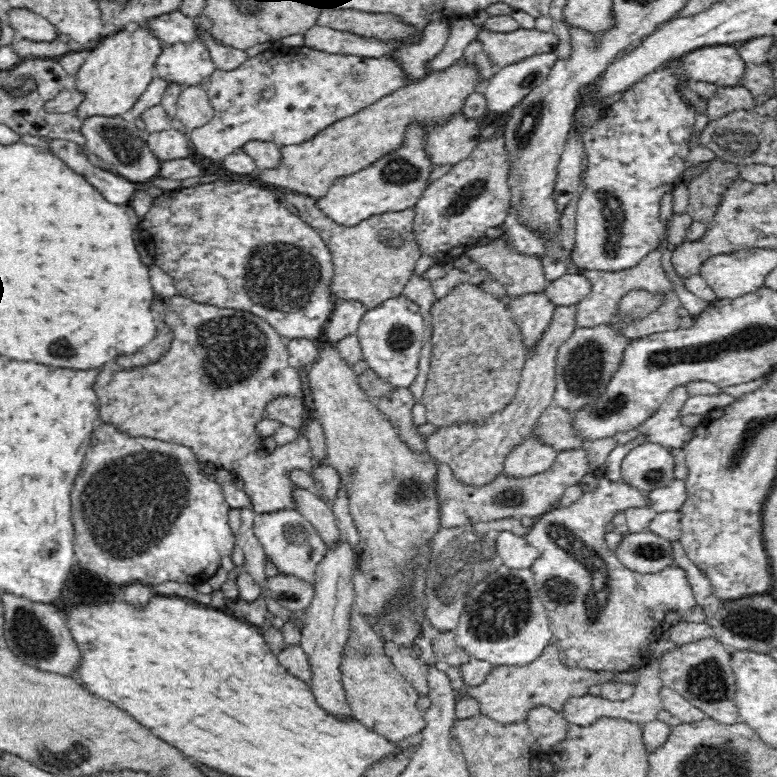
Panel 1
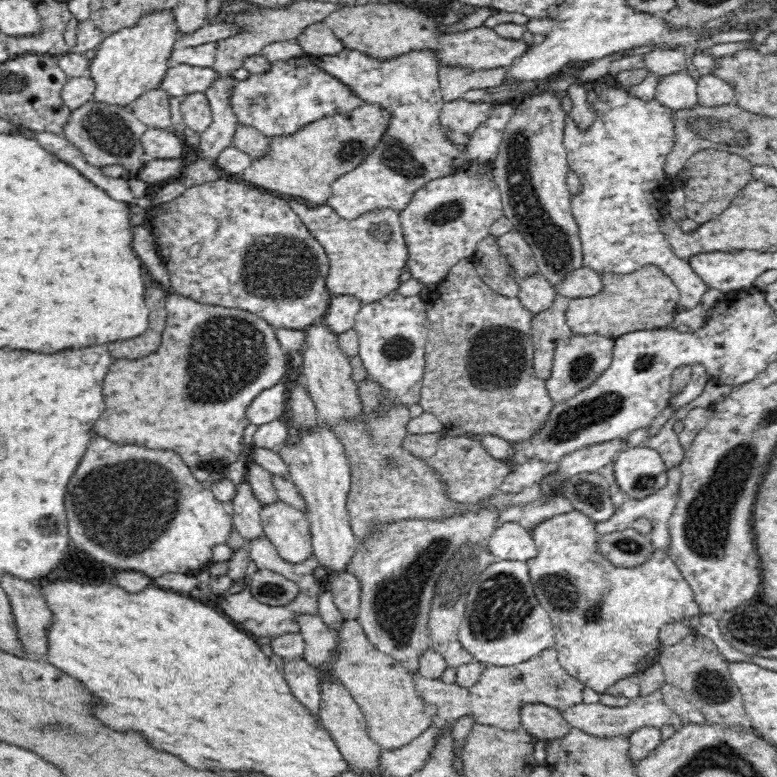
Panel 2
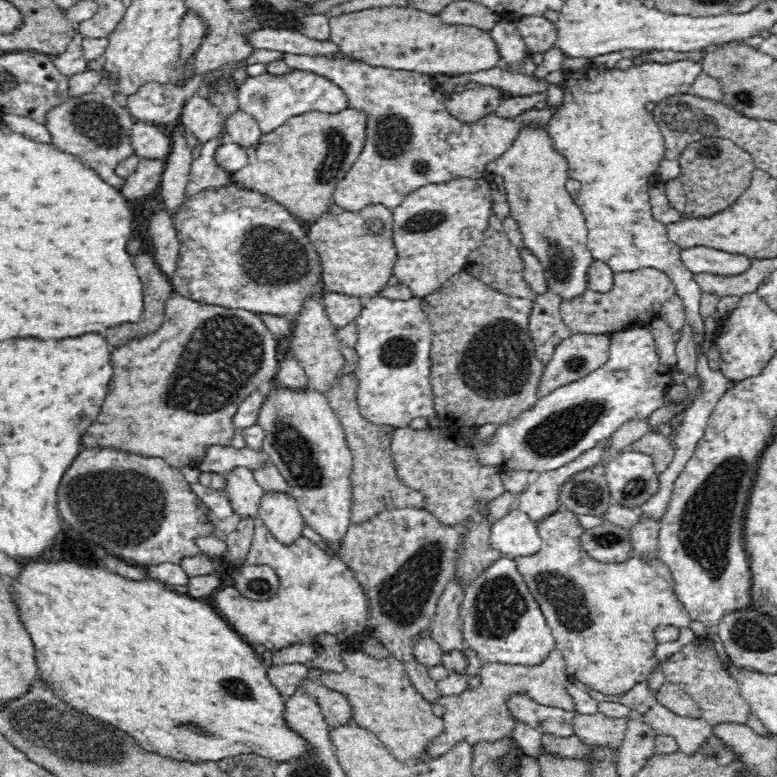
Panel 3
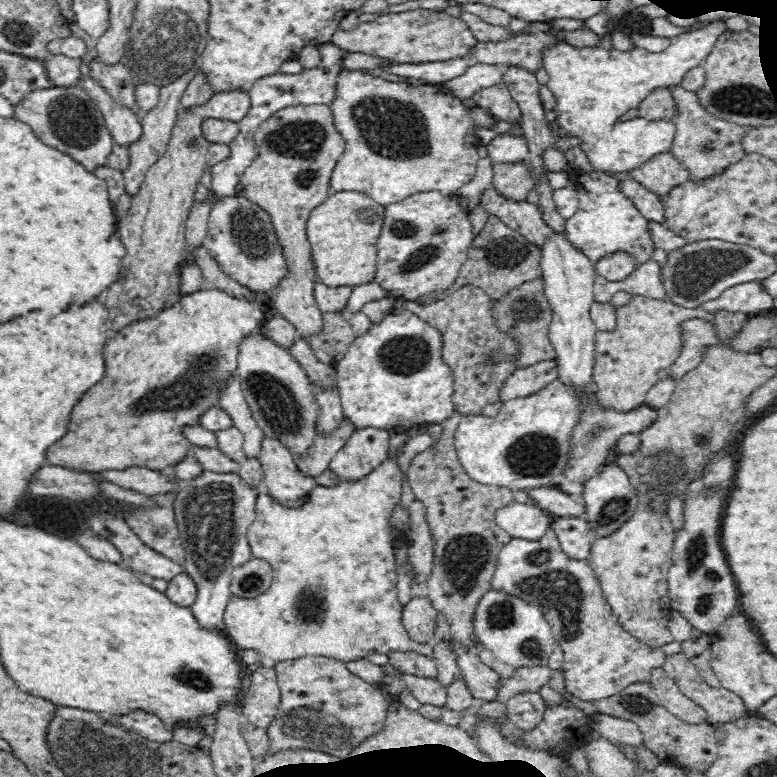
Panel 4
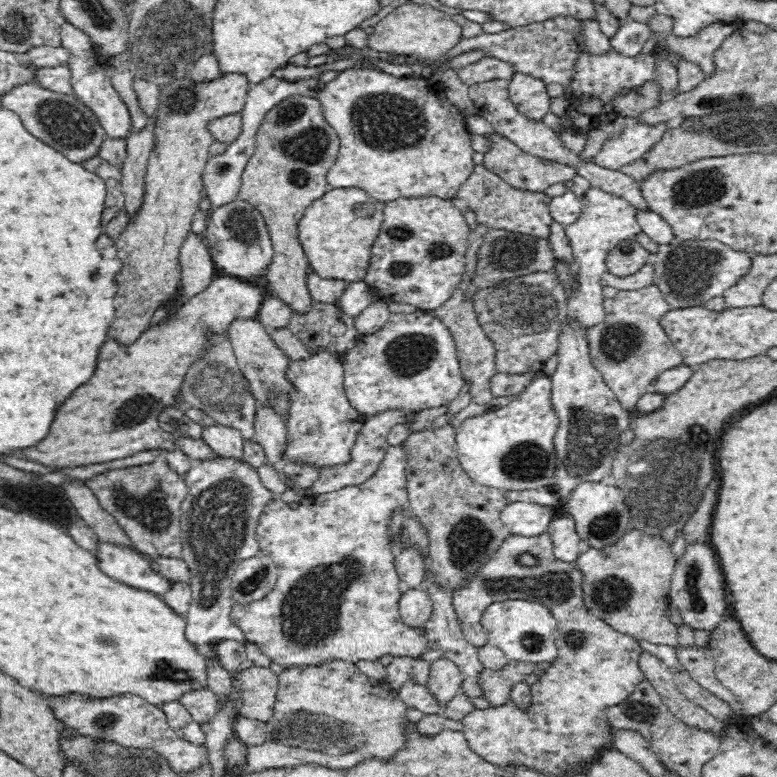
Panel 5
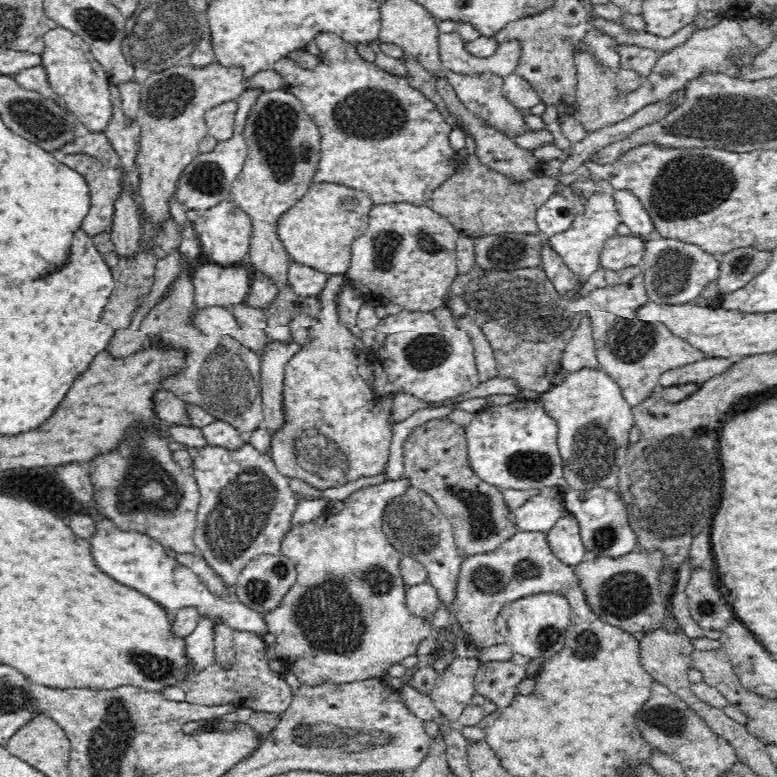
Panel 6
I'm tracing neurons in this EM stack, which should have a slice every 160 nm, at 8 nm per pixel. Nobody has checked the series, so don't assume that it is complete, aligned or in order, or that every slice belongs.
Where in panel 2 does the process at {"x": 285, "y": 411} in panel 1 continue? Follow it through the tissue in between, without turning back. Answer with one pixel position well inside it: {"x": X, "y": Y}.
{"x": 271, "y": 406}

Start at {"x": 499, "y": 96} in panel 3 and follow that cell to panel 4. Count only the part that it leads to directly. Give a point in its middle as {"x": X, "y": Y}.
{"x": 480, "y": 76}

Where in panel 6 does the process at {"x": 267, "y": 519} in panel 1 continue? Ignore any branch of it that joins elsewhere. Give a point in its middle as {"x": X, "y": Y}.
{"x": 274, "y": 357}

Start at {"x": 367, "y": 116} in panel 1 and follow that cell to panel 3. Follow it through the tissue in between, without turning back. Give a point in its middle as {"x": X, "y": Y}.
{"x": 298, "y": 164}

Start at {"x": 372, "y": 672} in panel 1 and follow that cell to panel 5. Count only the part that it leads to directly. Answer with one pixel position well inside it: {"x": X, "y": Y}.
{"x": 433, "y": 761}

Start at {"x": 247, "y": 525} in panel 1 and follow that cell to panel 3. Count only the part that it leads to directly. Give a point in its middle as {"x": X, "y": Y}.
{"x": 245, "y": 494}

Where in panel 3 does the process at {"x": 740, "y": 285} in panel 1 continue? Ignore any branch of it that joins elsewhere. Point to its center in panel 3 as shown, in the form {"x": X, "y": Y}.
{"x": 708, "y": 261}

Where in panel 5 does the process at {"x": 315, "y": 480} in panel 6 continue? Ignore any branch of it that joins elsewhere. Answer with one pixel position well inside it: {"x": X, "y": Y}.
{"x": 322, "y": 426}

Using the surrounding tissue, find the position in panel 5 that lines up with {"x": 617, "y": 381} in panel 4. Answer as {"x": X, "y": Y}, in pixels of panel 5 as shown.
{"x": 617, "y": 381}

